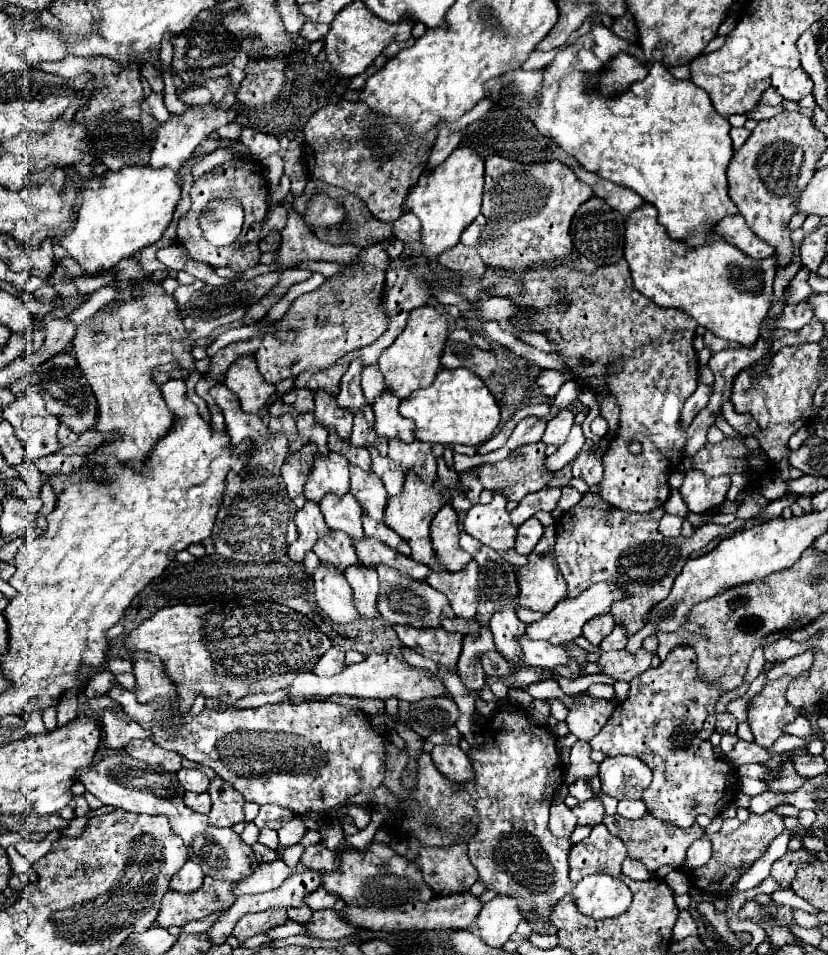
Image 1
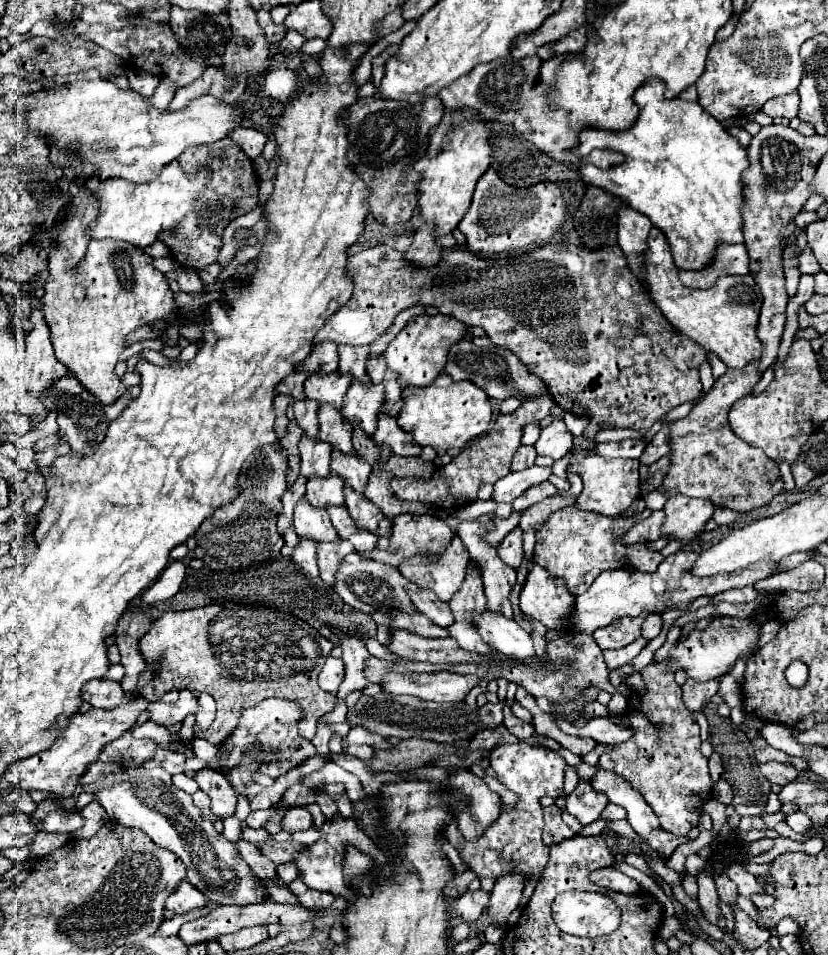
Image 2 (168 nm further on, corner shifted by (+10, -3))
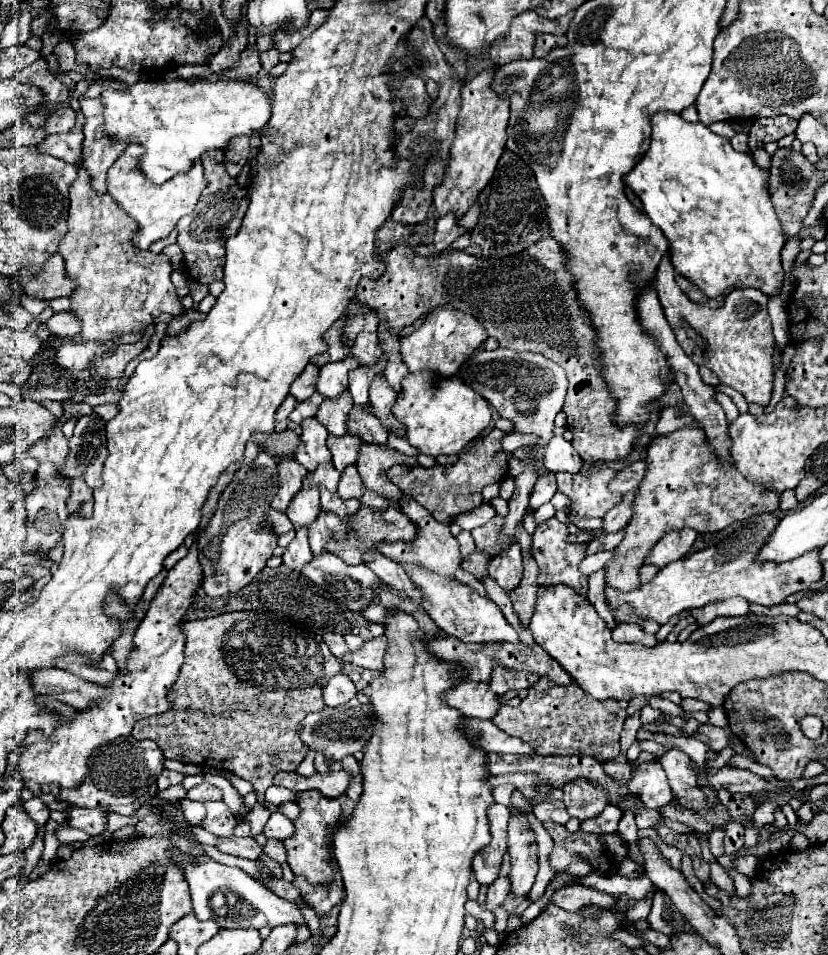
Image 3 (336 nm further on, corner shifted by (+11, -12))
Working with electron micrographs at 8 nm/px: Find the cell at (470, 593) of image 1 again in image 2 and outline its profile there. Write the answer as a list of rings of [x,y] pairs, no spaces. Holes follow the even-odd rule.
[[[453,535],[451,543],[441,553],[415,555],[403,561],[399,565],[399,571],[409,581],[415,581],[415,585],[433,589],[441,601],[449,603],[465,577],[467,561],[467,547],[463,545],[463,541],[459,541],[457,535]]]

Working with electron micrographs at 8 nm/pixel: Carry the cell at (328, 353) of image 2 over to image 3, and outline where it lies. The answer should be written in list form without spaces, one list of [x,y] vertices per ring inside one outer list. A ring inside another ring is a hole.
[[[336,322],[328,332],[326,332],[326,342],[328,342],[328,350],[326,354],[320,354],[318,358],[310,360],[312,364],[316,364],[318,368],[326,366],[328,362],[338,362],[338,360],[344,360],[348,354],[346,354],[346,346],[342,342],[342,322]]]

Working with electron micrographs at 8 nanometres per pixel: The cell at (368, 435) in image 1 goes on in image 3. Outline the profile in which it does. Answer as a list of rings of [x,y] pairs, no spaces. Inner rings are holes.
[[[376,362],[370,370],[362,370],[362,366],[360,366],[360,368],[356,368],[356,370],[350,372],[348,392],[350,392],[350,396],[352,396],[352,400],[354,400],[356,406],[368,406],[370,404],[370,400],[368,400],[370,384],[384,370],[384,366],[386,366],[384,362]]]

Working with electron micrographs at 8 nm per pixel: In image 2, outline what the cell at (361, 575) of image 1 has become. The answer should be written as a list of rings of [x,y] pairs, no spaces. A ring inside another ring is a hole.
[[[331,541],[331,545],[317,545],[317,565],[319,565],[319,575],[327,585],[333,585],[335,581],[335,571],[339,567],[339,561],[353,553],[353,545],[349,541]]]

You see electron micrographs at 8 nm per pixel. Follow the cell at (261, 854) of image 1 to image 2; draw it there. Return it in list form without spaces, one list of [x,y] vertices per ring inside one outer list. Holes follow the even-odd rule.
[[[232,815],[223,822],[224,829],[222,835],[231,843],[236,843],[241,840],[239,835],[241,834],[241,822]]]

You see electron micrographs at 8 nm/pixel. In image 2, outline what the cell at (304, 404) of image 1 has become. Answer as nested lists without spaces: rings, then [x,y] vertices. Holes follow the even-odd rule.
[[[293,371],[291,375],[287,375],[279,385],[277,385],[277,391],[279,393],[287,393],[291,395],[293,399],[303,399],[303,383],[307,379],[307,373],[303,371]]]

